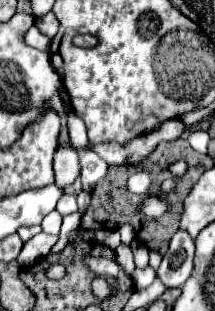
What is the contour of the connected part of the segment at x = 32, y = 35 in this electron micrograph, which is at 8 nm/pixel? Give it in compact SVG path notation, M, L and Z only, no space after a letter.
M35 25L25 34L25 42L27 42L29 46L33 46L33 48L37 48L37 50L45 50L45 52L49 52L51 45L51 39L47 38L45 34L41 34Z

